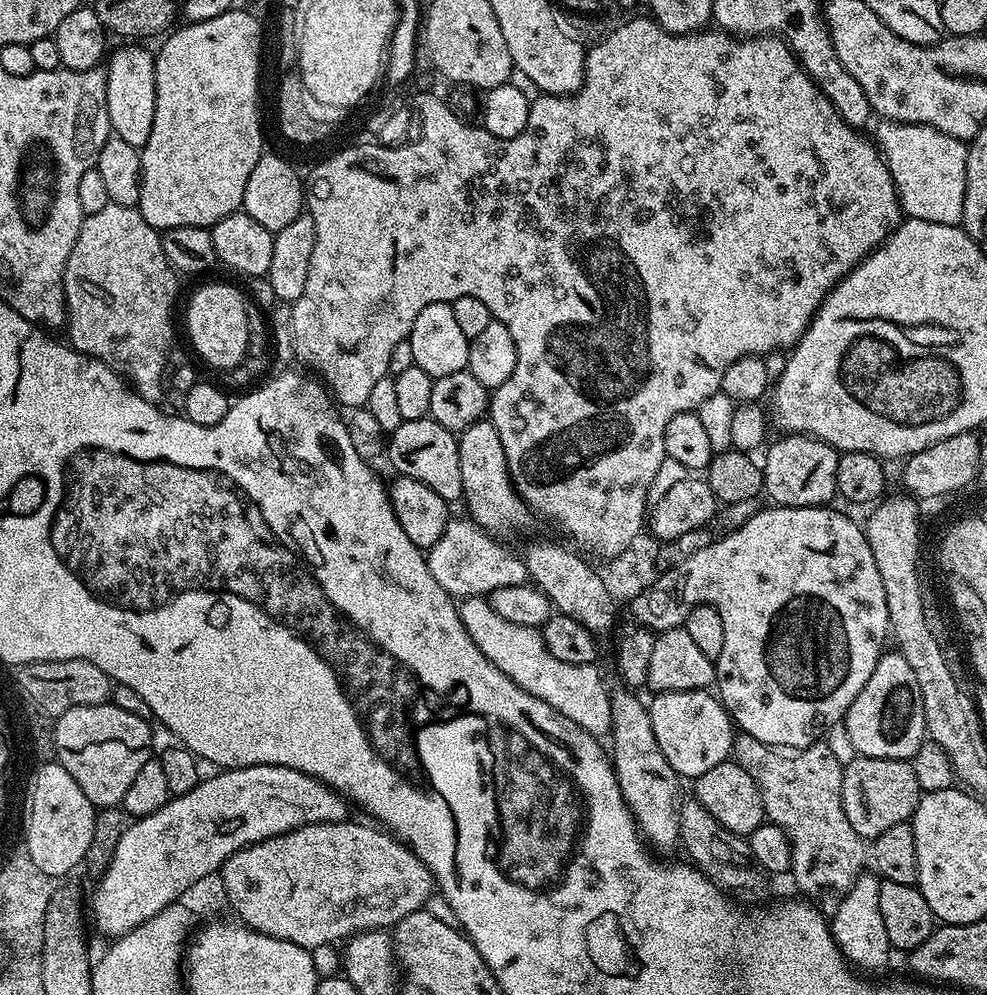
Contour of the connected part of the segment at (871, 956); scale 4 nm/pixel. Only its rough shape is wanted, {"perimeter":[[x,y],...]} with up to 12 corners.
{"perimeter":[[875,871],[861,872],[836,905],[832,936],[864,974],[894,952]]}

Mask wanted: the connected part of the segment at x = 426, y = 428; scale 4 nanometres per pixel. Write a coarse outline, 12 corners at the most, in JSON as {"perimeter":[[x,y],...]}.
{"perimeter":[[431,418],[386,440],[393,473],[459,501],[458,439]]}

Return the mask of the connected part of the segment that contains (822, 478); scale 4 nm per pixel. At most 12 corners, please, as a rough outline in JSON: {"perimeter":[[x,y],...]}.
{"perimeter":[[784,434],[763,453],[764,492],[781,508],[837,495],[841,453]]}

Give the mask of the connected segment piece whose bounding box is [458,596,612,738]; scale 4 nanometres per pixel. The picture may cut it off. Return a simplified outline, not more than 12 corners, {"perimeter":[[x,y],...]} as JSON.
{"perimeter":[[483,596],[458,607],[474,646],[591,736],[611,733],[595,663],[562,662]]}

